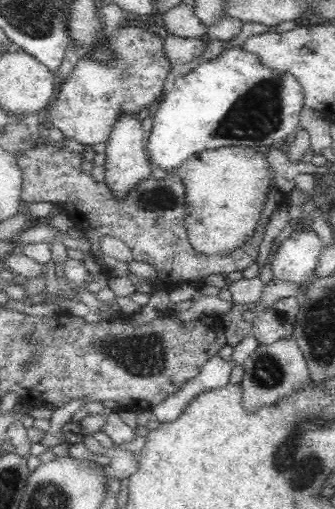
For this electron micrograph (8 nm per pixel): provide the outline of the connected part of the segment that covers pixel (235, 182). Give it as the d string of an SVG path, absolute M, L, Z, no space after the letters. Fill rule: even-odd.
M248 147L218 148L194 154L186 159L175 172L180 173L182 185L185 186L185 227L189 241L197 251L208 255L232 253L234 249L242 245L242 242L247 241L248 237L254 233L256 223L260 219L268 185L270 183L275 185L274 170L270 163L262 158L260 151L256 152Z

